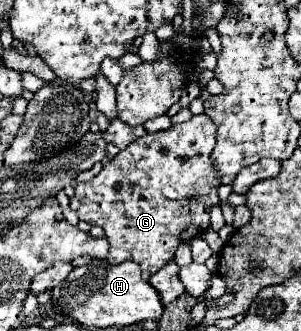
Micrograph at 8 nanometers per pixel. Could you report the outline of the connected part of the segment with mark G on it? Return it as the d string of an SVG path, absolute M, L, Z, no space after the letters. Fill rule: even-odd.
M194 115L190 121L174 125L166 131L144 133L116 157L106 161L102 171L92 181L76 183L76 197L82 201L78 217L90 225L100 225L106 231L106 239L110 243L106 259L110 265L120 265L132 259L140 265L142 279L148 281L150 275L174 259L176 247L182 241L190 241L210 227L210 207L220 203L220 173L210 157L214 145L216 125L206 115Z

